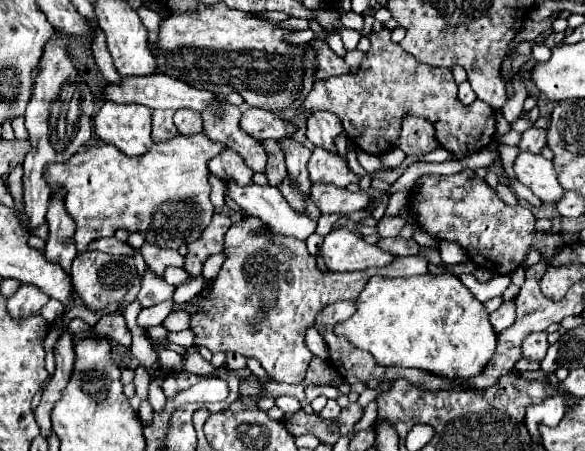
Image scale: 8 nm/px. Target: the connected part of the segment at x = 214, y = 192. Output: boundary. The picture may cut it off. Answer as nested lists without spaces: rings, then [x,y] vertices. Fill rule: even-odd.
[[[212,173],[209,174],[209,183],[211,183],[210,200],[214,207],[221,208],[225,203],[225,186]]]

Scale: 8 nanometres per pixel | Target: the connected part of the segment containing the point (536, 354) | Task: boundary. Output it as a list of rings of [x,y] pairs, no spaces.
[[[541,331],[541,333],[531,333],[525,341],[523,341],[523,357],[529,357],[529,359],[537,359],[541,361],[547,353],[547,333]]]

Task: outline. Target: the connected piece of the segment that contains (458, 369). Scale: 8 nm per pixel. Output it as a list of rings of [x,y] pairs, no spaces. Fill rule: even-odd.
[[[451,273],[415,275],[415,277],[371,277],[369,285],[357,297],[357,313],[337,323],[337,335],[347,337],[355,347],[369,351],[379,365],[417,367],[449,379],[469,379],[483,373],[497,347],[497,333],[489,323],[483,303]]]

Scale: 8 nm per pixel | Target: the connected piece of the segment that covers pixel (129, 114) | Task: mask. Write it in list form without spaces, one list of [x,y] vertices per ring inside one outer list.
[[[107,101],[99,109],[99,113],[95,115],[95,135],[105,143],[115,145],[127,157],[145,155],[153,145],[153,139],[151,139],[151,109],[141,107],[141,105],[117,105],[117,103]]]

